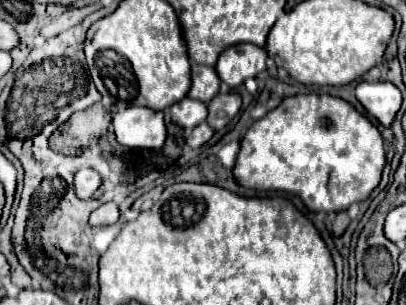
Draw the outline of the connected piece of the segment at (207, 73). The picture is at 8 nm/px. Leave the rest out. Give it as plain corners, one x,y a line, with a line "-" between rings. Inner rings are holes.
192,63
192,87
188,91
188,97
208,103
218,95
220,83
222,81
214,67
202,67
198,63

